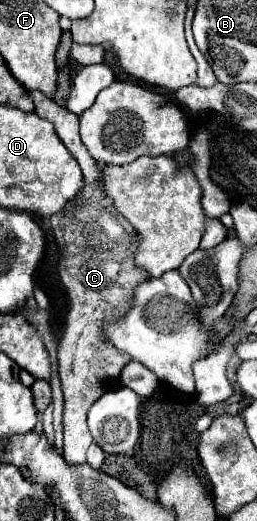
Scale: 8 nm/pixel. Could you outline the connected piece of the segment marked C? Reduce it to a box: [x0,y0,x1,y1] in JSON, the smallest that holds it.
[28,91,148,465]

